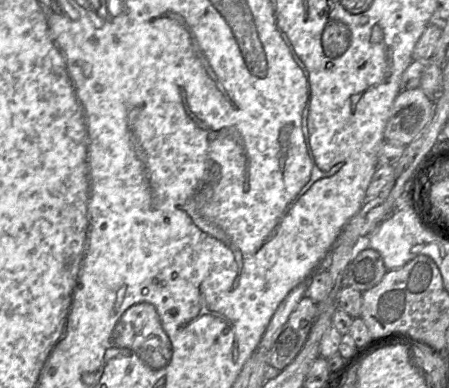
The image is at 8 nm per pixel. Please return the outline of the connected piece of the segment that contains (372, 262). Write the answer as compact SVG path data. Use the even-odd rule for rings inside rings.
M371 248L363 249L348 264L342 279L342 287L353 287L365 292L378 285L386 272L379 253Z

